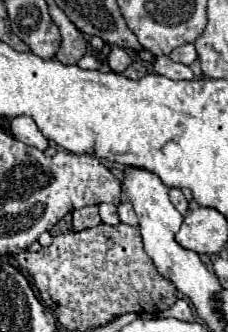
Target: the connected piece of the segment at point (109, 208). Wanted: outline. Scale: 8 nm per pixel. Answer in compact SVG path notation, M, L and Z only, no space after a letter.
M102 203L102 205L100 205L100 217L102 217L102 221L108 223L108 225L118 225L118 223L120 223L120 219L118 219L118 209L116 209L114 205L110 205L110 203Z

